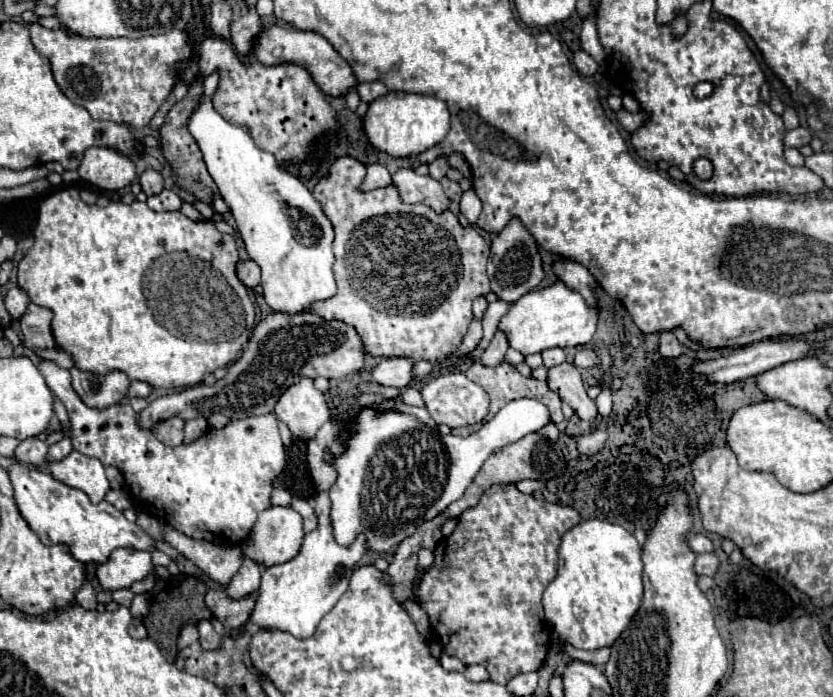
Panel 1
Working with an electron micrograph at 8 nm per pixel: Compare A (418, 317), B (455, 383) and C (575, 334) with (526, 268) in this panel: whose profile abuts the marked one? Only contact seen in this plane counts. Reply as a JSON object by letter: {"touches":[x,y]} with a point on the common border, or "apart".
{"A":{"touches":[486,268]},"B":"apart","C":{"touches":[525,294]}}

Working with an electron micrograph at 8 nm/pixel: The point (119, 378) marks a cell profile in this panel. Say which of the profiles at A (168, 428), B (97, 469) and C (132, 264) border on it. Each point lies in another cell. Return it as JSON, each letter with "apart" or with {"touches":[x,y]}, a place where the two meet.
{"A":"apart","B":"apart","C":{"touches":[104,374]}}

